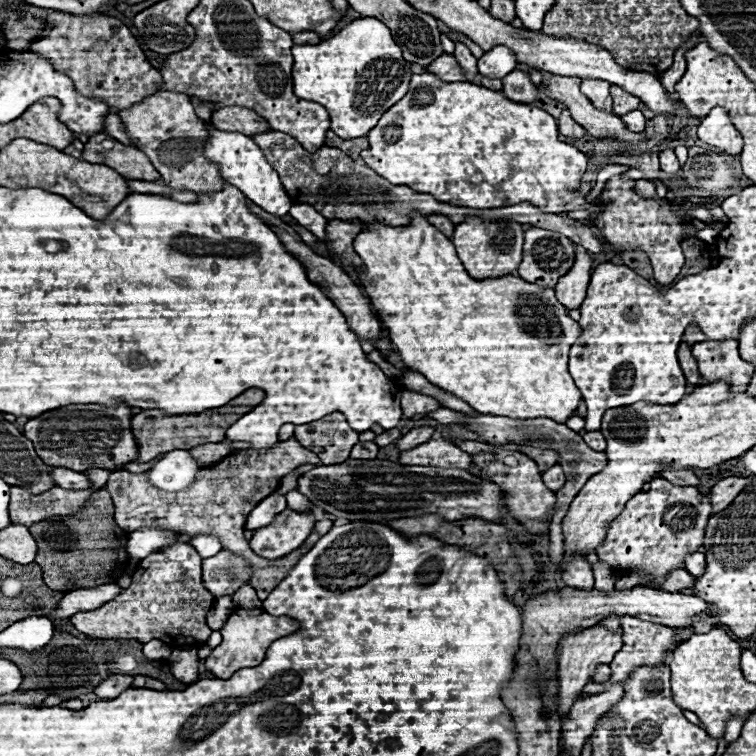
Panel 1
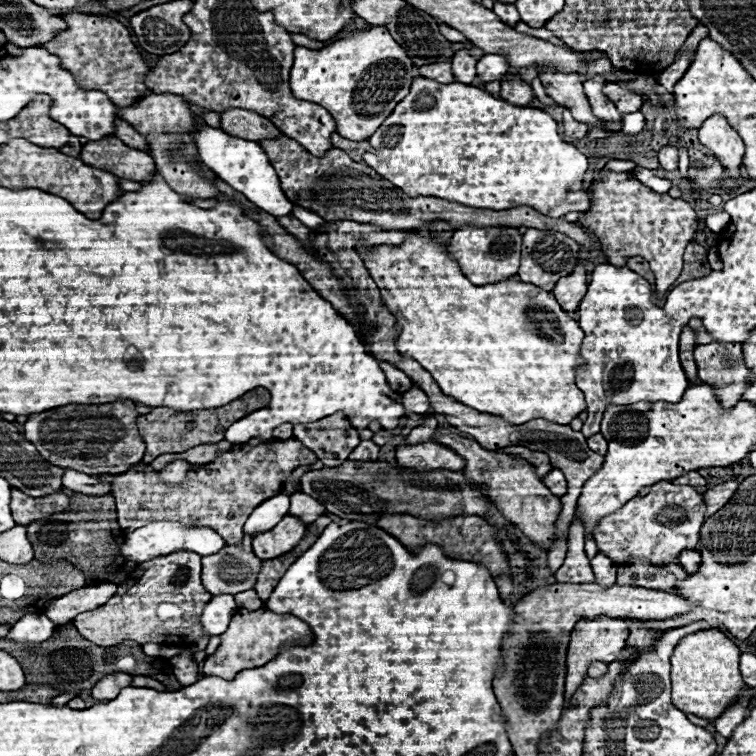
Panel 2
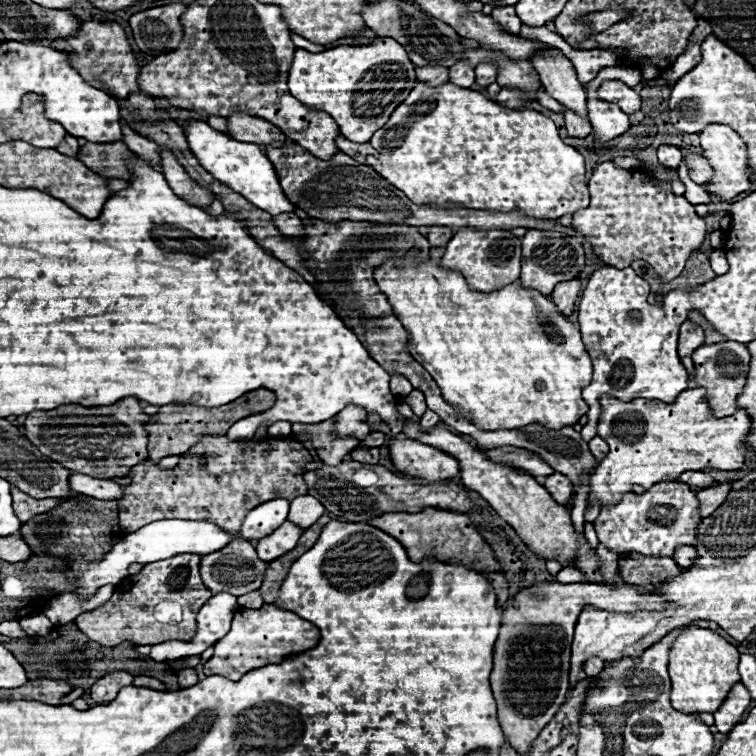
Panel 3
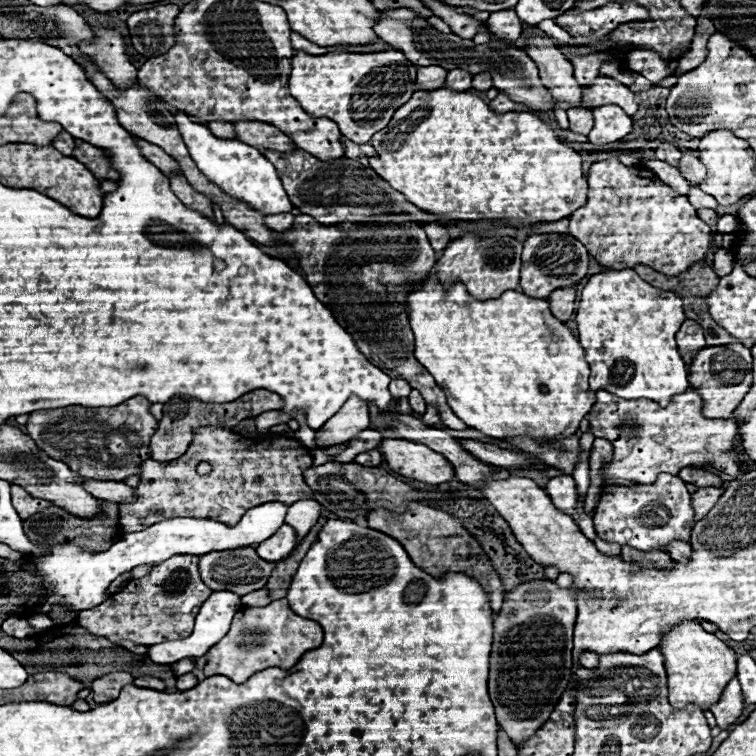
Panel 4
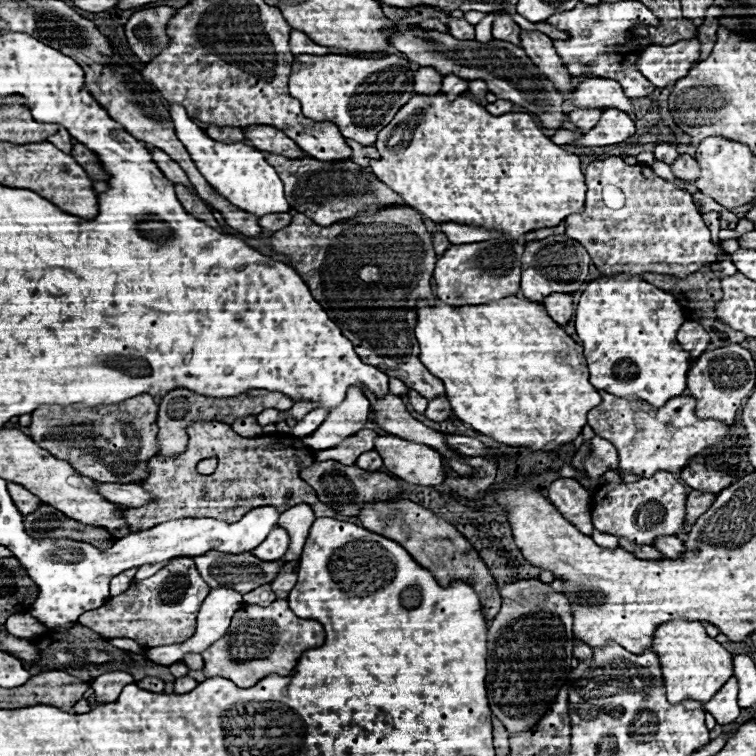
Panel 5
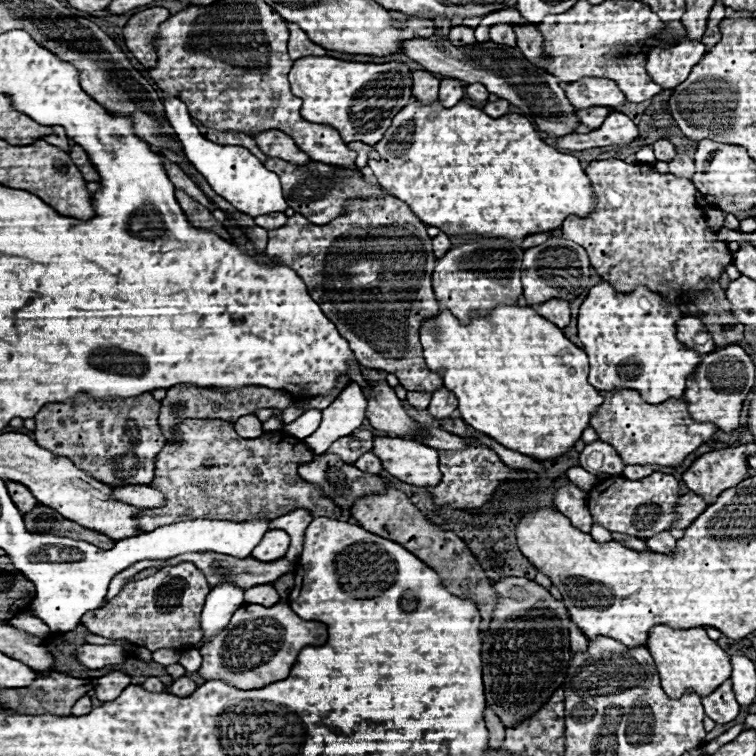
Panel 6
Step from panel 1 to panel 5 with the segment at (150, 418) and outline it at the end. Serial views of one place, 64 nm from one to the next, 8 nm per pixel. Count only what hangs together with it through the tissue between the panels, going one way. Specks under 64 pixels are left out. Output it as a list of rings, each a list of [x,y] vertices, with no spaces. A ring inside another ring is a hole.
[[[176,388],[172,390],[168,396],[162,398],[160,410],[158,410],[158,444],[160,444],[160,452],[158,456],[178,456],[178,452],[186,450],[188,444],[188,436],[186,436],[186,428],[194,422],[226,422],[232,424],[238,418],[244,416],[256,416],[260,412],[264,412],[266,408],[276,408],[276,410],[288,410],[292,406],[290,398],[286,398],[280,392],[268,392],[268,390],[248,390],[240,396],[234,398],[206,398],[200,394],[194,394],[190,390],[184,388]]]

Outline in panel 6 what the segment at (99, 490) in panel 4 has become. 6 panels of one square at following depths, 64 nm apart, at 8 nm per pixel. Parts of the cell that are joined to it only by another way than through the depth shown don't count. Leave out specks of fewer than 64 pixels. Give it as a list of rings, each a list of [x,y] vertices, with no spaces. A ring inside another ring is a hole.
[[[112,486],[112,496],[136,508],[158,508],[164,504],[164,494],[150,486]]]

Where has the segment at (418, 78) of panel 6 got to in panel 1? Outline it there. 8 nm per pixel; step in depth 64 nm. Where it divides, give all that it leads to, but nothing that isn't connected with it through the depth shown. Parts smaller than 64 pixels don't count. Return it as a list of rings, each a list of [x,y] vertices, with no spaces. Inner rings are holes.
[[[442,54],[438,60],[434,60],[432,64],[428,64],[426,70],[428,72],[434,72],[436,76],[440,76],[440,80],[444,80],[444,82],[466,80],[464,70],[458,66],[458,62],[454,60],[452,54]]]

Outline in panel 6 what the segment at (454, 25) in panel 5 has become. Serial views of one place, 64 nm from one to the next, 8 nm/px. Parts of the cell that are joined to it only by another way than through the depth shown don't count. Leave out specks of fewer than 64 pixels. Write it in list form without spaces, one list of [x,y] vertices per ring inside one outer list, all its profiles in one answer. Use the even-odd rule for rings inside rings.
[[[452,26],[450,28],[450,40],[456,44],[456,46],[462,46],[462,44],[474,44],[474,30],[468,28],[468,26]]]

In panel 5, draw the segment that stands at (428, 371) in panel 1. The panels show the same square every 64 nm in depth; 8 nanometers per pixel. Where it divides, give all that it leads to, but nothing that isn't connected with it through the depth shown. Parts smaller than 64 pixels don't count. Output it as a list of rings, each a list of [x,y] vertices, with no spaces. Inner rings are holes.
[[[506,296],[492,304],[456,308],[436,298],[434,306],[418,300],[416,314],[420,362],[444,382],[452,412],[496,442],[556,450],[580,434],[586,414],[602,400],[588,382],[582,346],[546,314],[540,302]]]

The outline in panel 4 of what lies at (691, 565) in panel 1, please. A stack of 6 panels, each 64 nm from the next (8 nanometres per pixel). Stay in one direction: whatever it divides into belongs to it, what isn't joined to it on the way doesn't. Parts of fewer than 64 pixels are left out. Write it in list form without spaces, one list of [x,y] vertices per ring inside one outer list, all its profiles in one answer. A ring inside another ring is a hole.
[[[674,540],[668,544],[666,552],[672,556],[674,562],[678,564],[688,564],[690,562],[690,556],[692,556],[692,548],[688,542],[680,542],[680,540]]]

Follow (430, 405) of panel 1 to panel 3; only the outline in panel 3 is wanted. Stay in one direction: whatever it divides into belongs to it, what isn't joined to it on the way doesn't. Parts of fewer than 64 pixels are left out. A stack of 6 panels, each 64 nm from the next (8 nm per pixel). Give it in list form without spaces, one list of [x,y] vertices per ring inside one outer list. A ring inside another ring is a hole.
[[[412,390],[404,400],[414,410],[416,416],[422,416],[426,412],[426,400],[424,400],[424,394],[420,390]]]

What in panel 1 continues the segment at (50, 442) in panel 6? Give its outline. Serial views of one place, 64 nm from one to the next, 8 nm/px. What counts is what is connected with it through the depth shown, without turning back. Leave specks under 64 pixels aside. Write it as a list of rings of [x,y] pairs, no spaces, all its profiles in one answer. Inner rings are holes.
[[[126,404],[118,406],[66,406],[60,410],[50,410],[38,418],[28,420],[24,434],[34,442],[36,454],[48,466],[74,468],[84,472],[86,468],[108,468],[128,464],[138,456],[136,440],[130,430],[132,408]]]

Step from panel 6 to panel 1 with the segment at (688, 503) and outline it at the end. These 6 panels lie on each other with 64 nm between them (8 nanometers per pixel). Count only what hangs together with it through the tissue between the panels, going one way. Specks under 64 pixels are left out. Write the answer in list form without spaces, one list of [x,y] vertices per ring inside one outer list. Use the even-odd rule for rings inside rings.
[[[728,476],[728,478],[718,480],[714,484],[714,488],[710,490],[712,512],[722,512],[722,508],[726,508],[738,496],[738,492],[742,492],[742,488],[746,488],[746,484],[750,484],[750,478]]]

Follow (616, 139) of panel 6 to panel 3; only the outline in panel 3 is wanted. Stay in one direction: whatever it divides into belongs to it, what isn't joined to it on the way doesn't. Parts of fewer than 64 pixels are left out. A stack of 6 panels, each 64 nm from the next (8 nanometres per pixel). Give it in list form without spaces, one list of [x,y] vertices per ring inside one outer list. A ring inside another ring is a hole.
[[[608,68],[600,70],[598,76],[586,86],[588,88],[588,110],[590,110],[590,122],[596,132],[596,142],[608,142],[620,134],[624,134],[630,128],[628,116],[612,102],[604,102],[596,98],[596,90],[604,80],[610,80]]]

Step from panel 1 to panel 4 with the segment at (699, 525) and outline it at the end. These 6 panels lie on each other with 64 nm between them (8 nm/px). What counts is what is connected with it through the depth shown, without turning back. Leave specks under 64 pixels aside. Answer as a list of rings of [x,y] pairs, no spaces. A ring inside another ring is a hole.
[[[662,473],[650,486],[614,488],[610,494],[602,494],[594,516],[594,528],[606,542],[630,546],[640,552],[666,550],[670,540],[690,540],[694,526],[692,496],[686,483],[678,476]]]

